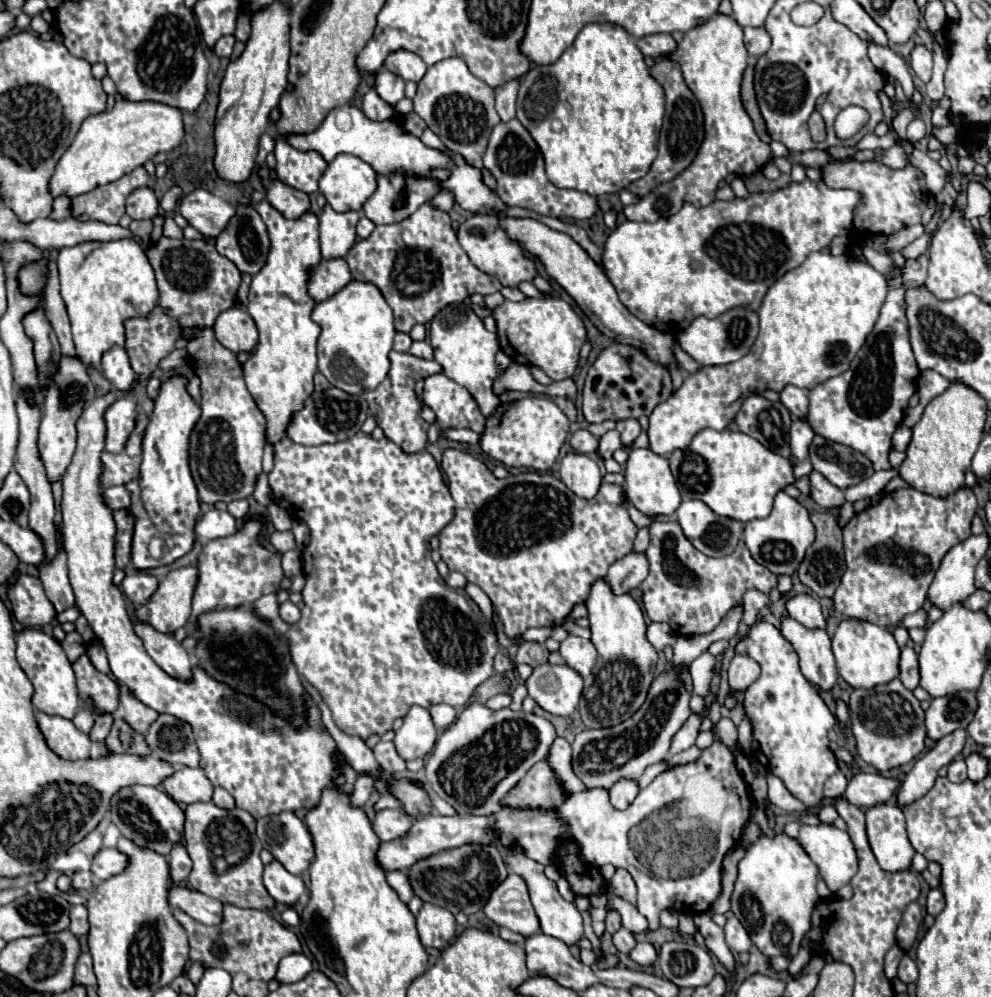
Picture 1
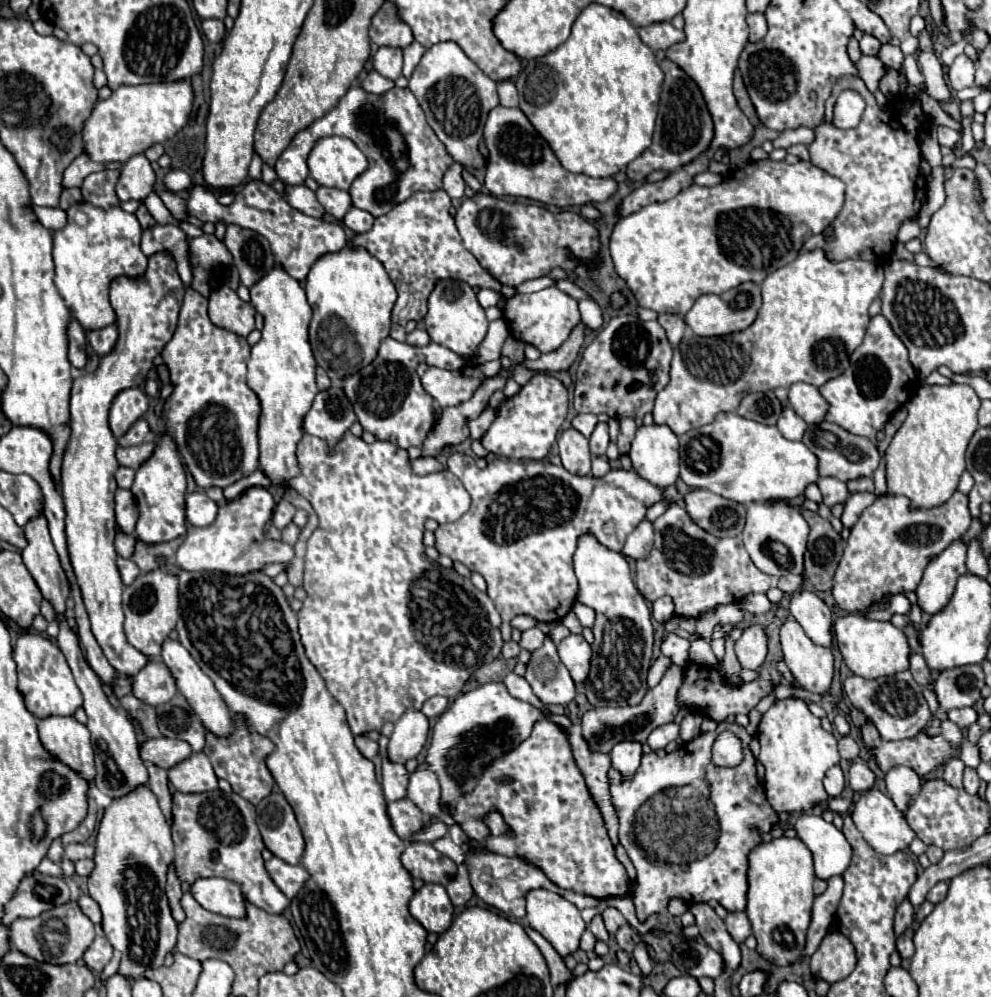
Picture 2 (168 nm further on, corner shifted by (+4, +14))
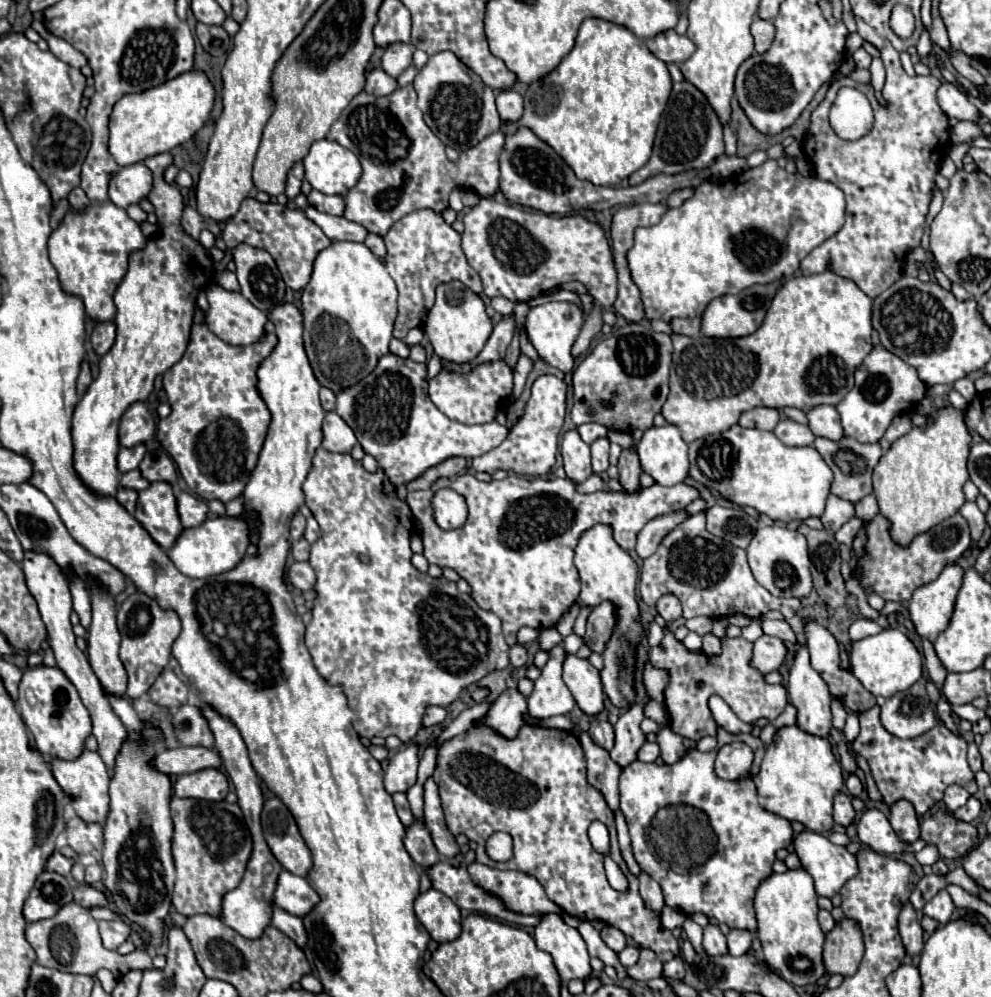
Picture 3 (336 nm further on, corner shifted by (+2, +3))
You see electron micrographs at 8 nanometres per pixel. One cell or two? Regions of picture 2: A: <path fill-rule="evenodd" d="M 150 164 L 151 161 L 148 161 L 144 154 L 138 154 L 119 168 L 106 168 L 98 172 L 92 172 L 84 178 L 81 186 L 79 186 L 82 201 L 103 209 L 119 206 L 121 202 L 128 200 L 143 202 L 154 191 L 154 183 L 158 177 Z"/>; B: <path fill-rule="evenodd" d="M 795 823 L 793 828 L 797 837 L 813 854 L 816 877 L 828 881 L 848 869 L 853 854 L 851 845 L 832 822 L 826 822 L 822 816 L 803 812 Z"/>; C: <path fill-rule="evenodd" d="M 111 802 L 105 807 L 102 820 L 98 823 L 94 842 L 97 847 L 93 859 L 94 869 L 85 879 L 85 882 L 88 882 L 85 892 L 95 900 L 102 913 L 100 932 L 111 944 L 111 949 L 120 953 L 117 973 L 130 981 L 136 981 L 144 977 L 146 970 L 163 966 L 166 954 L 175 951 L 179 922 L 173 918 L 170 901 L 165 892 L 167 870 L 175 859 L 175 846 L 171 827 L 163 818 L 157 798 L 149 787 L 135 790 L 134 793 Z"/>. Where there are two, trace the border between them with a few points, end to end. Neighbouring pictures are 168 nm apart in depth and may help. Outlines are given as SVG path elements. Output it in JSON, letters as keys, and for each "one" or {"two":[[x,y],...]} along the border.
{"A":{"two":[[122,166],[115,183],[115,194],[120,202]]},"B":"one","C":"one"}

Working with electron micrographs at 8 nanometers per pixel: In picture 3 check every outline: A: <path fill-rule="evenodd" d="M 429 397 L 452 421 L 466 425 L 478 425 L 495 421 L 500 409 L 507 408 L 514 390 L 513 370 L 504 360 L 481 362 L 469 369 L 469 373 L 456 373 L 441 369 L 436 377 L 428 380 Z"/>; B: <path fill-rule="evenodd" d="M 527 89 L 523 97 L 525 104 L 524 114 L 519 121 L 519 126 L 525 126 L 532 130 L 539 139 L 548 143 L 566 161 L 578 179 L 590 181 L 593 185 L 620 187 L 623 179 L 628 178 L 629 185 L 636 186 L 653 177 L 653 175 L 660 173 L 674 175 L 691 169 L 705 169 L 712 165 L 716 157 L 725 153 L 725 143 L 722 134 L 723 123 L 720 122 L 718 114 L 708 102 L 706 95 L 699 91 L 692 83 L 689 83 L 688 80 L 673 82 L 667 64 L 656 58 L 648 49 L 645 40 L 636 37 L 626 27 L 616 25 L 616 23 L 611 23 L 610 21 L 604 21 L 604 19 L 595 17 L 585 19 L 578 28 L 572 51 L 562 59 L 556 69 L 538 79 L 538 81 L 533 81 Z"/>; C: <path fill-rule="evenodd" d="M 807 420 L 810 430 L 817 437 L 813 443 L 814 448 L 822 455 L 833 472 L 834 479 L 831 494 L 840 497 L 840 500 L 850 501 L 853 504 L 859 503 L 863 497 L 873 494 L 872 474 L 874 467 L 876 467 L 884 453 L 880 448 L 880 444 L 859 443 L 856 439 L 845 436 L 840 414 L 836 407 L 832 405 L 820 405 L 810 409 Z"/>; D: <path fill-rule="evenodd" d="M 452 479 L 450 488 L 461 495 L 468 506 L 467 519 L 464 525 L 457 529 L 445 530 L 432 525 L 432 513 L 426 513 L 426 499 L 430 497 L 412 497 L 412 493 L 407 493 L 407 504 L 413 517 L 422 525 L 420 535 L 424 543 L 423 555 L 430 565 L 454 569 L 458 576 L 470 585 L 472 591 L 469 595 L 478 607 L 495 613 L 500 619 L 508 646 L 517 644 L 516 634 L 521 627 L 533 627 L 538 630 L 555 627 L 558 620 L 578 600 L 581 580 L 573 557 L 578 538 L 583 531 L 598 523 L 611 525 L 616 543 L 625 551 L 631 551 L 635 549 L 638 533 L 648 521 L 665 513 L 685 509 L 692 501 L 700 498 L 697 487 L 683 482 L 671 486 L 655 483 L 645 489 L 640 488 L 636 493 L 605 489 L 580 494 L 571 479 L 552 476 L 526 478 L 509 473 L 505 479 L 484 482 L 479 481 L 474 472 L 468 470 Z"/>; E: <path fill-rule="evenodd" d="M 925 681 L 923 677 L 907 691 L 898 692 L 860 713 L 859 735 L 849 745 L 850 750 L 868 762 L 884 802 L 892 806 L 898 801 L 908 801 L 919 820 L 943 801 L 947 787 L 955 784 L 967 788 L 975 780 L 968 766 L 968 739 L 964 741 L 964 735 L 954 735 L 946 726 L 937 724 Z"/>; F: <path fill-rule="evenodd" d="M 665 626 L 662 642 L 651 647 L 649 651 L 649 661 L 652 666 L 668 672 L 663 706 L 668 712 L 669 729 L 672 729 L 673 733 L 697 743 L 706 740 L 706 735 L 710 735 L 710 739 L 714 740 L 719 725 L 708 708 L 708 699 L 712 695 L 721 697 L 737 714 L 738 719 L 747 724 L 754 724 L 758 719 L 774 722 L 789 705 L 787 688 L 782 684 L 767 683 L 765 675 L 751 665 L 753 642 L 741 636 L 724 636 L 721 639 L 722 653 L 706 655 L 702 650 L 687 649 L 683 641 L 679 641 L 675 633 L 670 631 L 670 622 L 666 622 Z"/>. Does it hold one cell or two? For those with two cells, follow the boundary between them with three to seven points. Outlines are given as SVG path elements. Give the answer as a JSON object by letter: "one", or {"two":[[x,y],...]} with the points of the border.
{"A":"one","B":{"two":[[673,82],[668,100],[656,127],[649,158],[628,178]]},"C":{"two":[[844,436],[838,440],[831,440],[822,436],[817,437]]},"D":"one","E":{"two":[[880,702],[879,716],[881,724],[899,738],[916,736],[936,723]]},"F":"one"}

